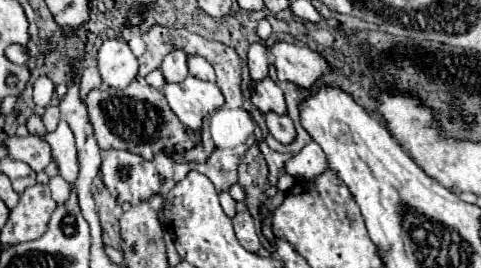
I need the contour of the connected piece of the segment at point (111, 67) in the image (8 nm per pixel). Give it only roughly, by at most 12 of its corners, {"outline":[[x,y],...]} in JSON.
{"outline":[[108,39],[98,69],[108,87],[124,89],[138,59],[124,41]]}

